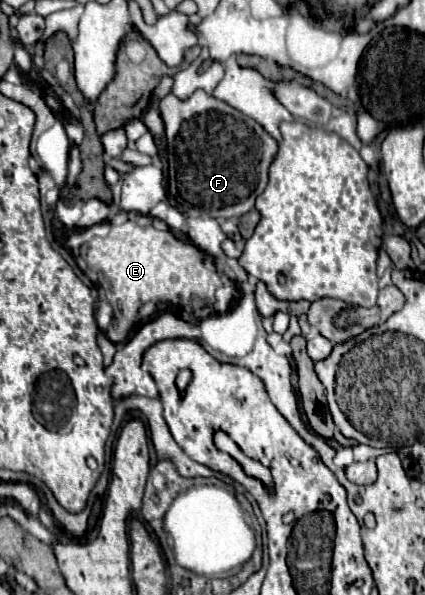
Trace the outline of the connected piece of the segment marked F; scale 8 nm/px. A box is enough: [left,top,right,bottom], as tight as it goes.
[161,92,279,218]

